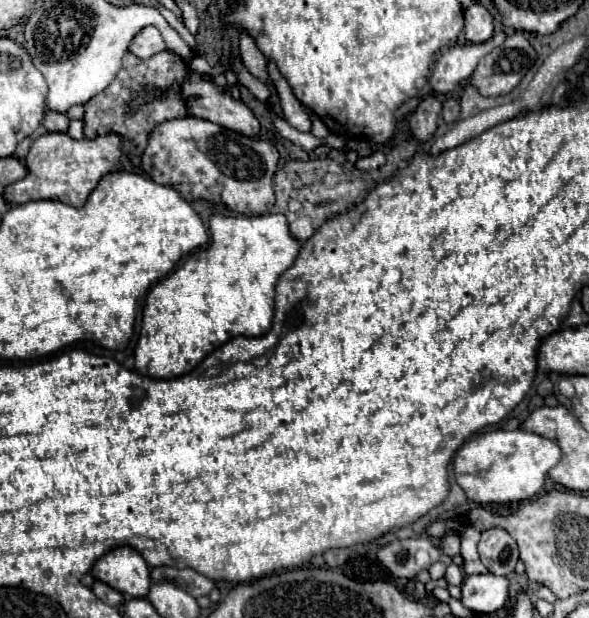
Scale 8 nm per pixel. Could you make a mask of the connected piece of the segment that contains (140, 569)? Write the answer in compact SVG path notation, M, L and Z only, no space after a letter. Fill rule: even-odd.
M133 547L111 549L101 559L97 559L91 573L95 579L131 597L145 597L151 587L149 565Z

